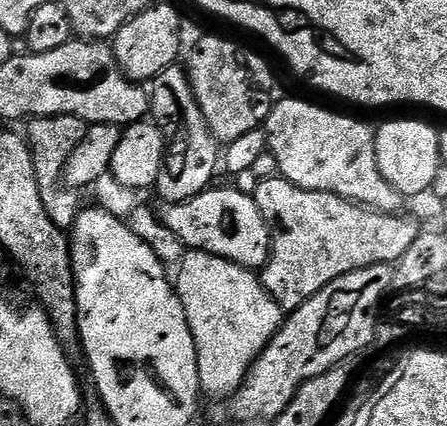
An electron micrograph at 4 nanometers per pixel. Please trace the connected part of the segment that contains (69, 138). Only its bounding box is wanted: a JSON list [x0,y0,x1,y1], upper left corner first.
[25,114,88,232]

